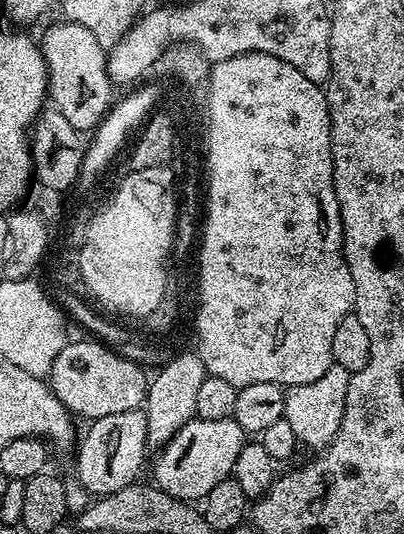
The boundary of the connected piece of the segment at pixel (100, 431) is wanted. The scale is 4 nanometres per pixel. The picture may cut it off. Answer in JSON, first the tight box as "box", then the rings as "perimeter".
{"box":[75,408,149,497],"perimeter":[[[143,408],[131,409],[130,411],[118,411],[115,415],[102,415],[91,422],[88,430],[83,430],[78,444],[75,446],[76,453],[76,477],[79,488],[87,491],[89,495],[104,497],[108,493],[122,491],[122,487],[130,487],[137,484],[140,468],[144,465],[144,452],[149,452],[147,441],[147,415]]]}

